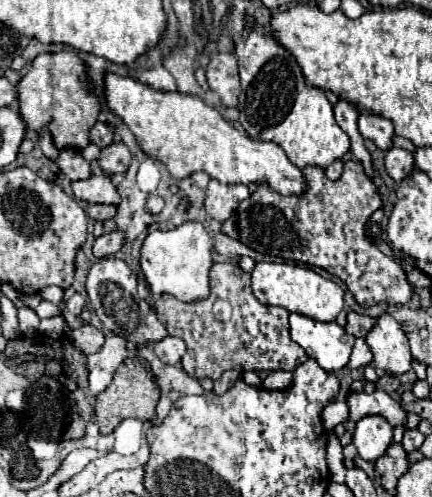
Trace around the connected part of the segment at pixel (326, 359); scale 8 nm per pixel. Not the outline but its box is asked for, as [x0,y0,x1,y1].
[289,314,355,372]

